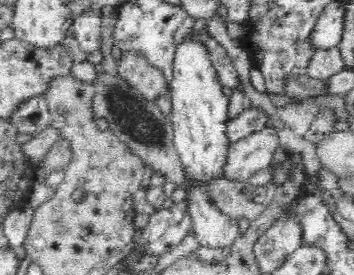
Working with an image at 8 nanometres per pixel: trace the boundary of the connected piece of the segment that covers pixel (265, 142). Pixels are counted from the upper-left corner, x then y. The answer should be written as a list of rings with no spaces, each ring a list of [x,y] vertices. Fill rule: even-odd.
[[[269,125],[261,131],[232,143],[229,153],[227,179],[248,180],[257,172],[268,168],[275,151],[279,149],[279,129]]]

